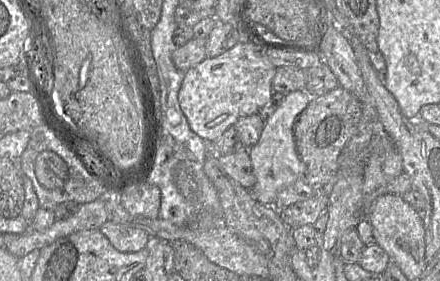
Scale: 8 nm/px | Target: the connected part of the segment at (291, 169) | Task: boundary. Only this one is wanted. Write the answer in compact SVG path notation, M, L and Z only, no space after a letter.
M293 91L286 94L277 110L265 121L265 126L256 145L249 148L249 156L256 177L256 184L250 190L253 197L263 205L274 206L277 194L285 187L303 179L306 166L297 152L294 140L294 121L311 101L309 94Z

